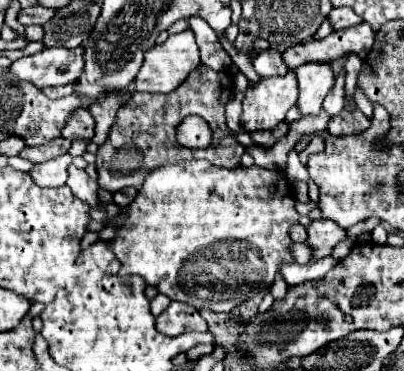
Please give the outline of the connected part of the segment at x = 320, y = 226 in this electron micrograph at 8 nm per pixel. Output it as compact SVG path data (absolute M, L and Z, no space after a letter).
M330 219L312 221L310 227L306 227L306 231L308 231L308 243L314 247L314 257L312 259L326 257L326 255L330 255L334 251L334 247L340 241L348 241L346 229L340 229Z

